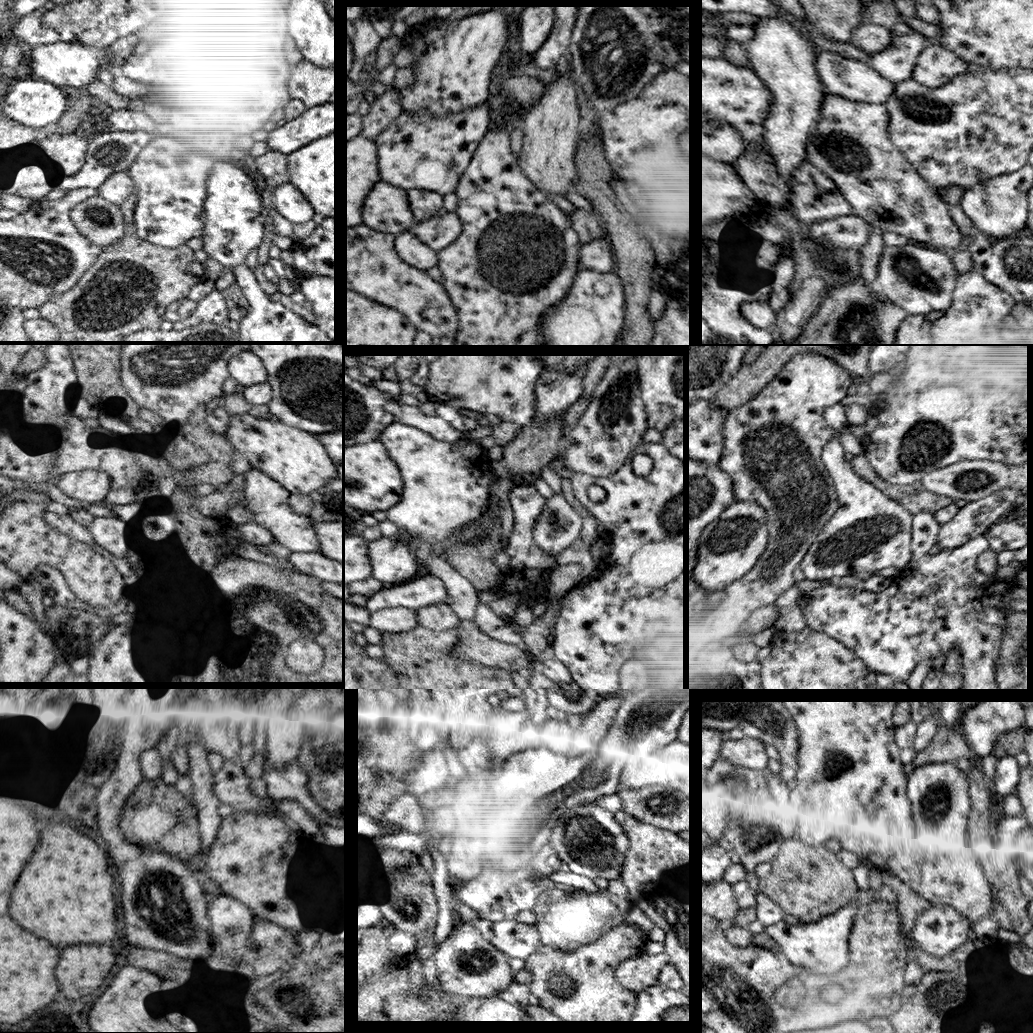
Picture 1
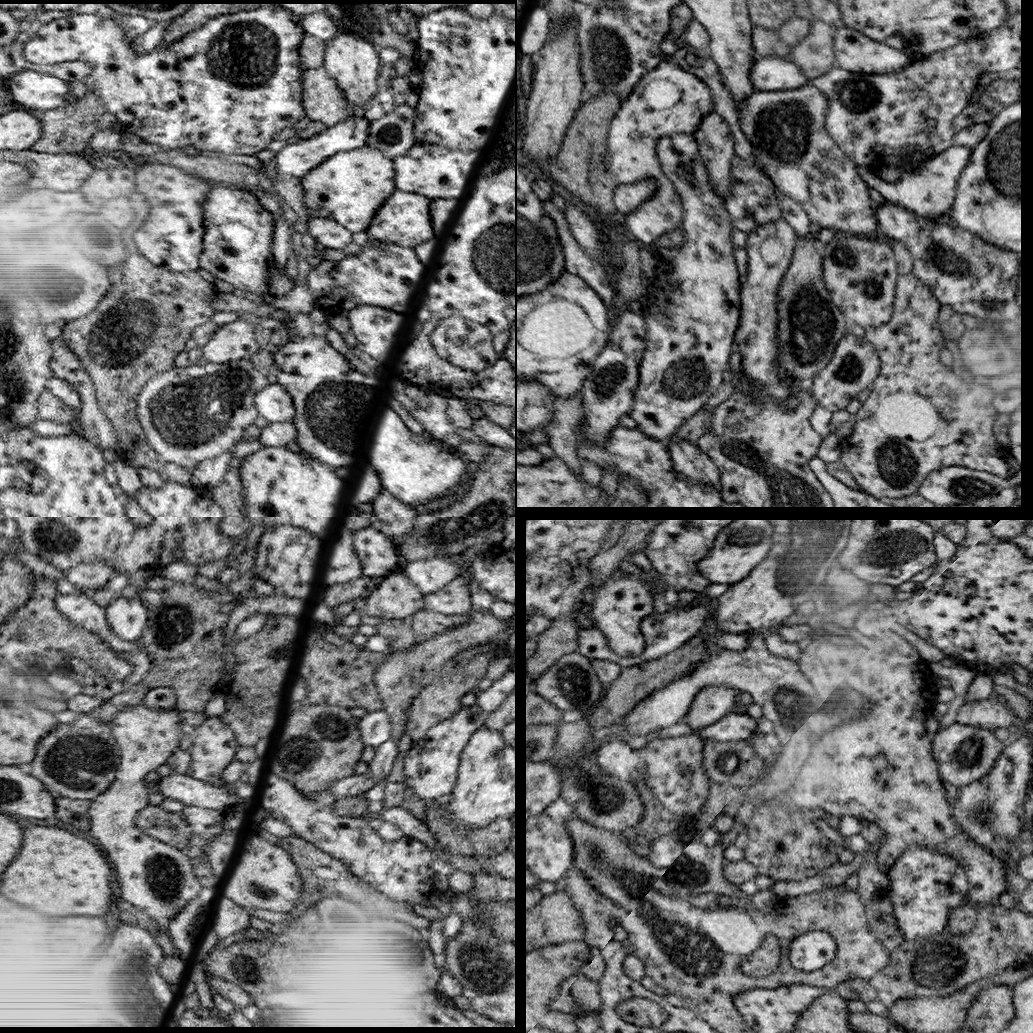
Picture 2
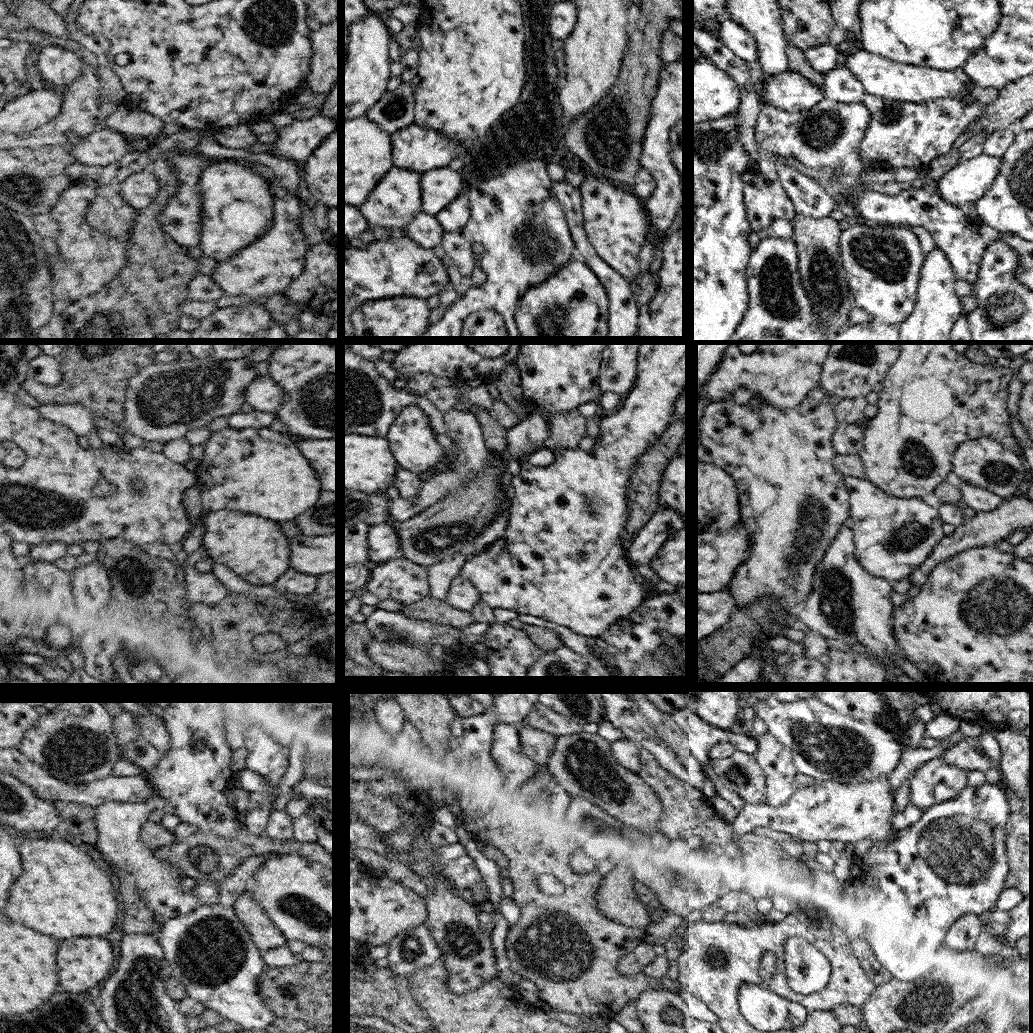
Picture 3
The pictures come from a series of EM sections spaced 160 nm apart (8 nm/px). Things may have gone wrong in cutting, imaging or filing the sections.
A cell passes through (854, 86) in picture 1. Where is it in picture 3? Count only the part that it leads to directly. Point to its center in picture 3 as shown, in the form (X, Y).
(796, 92)

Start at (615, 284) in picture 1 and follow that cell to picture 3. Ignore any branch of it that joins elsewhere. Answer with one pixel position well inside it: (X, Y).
(565, 328)

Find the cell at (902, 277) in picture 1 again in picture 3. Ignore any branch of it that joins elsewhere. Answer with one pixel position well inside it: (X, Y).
(885, 264)

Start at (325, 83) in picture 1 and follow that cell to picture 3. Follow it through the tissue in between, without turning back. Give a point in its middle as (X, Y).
(329, 44)

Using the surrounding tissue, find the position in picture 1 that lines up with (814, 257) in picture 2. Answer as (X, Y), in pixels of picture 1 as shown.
(879, 255)

